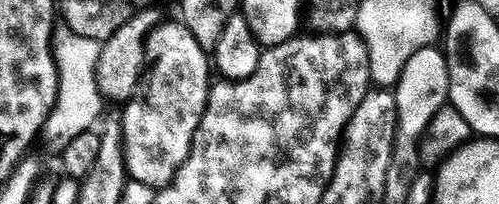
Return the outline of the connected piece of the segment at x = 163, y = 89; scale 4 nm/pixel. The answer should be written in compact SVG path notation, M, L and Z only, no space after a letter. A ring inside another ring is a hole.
M181 21L159 22L146 36L146 66L139 78L138 88L132 98L121 108L122 151L120 157L126 162L126 174L130 179L140 181L152 188L166 187L174 180L182 162L188 157L192 137L200 125L200 117L206 108L206 98L212 86L212 63L208 53L196 45L196 37L188 33Z

